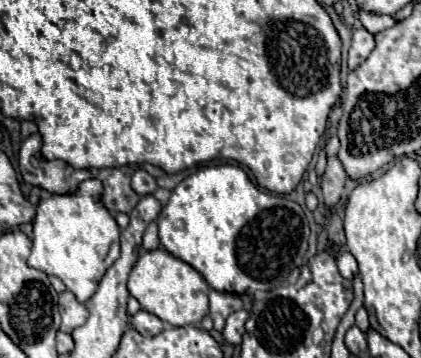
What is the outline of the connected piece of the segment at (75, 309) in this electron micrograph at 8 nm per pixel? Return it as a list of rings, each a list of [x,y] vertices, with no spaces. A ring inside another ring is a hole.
[[[72,292],[60,294],[60,314],[62,314],[62,332],[72,332],[76,326],[82,326],[88,320],[88,308],[76,300]]]

